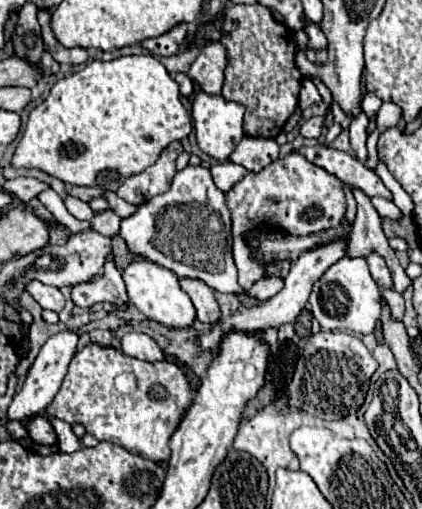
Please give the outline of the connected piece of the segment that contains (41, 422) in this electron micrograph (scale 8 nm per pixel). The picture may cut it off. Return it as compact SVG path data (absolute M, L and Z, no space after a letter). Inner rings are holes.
M45 416L31 418L29 422L25 422L25 426L27 426L33 442L43 444L43 446L55 446L57 444L57 434Z

